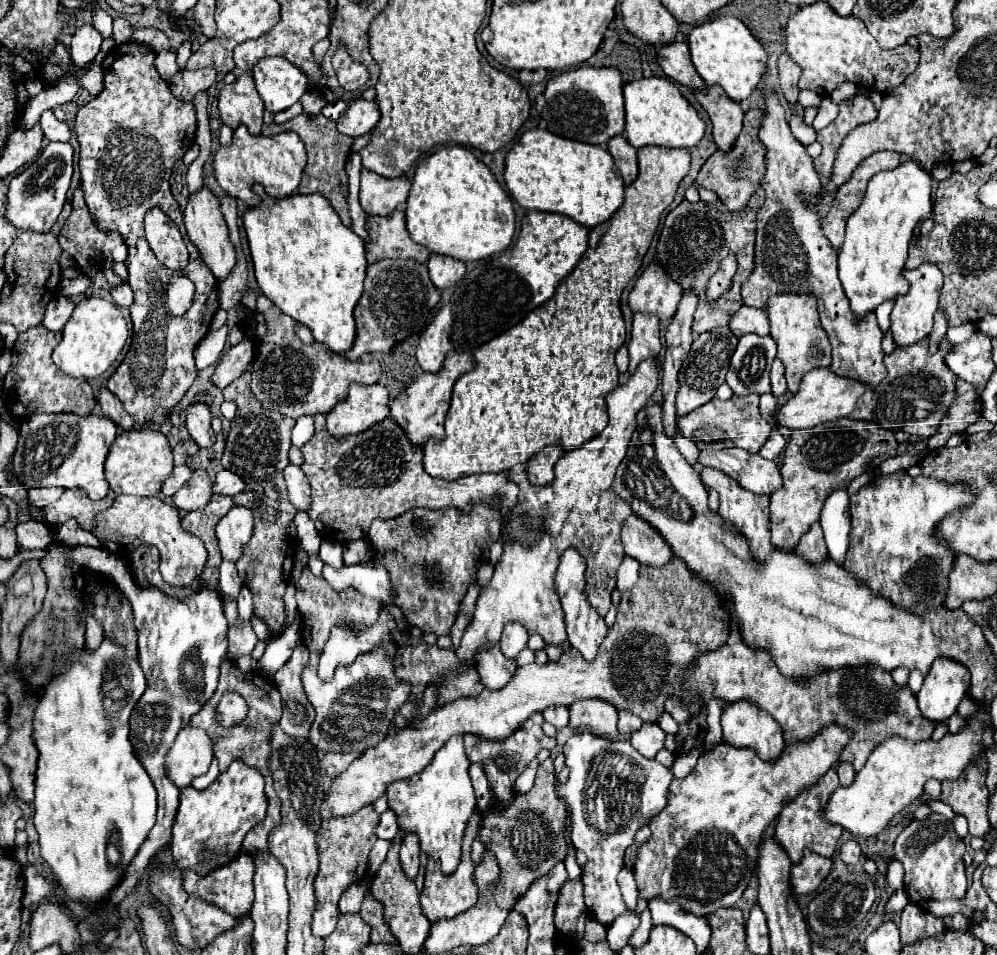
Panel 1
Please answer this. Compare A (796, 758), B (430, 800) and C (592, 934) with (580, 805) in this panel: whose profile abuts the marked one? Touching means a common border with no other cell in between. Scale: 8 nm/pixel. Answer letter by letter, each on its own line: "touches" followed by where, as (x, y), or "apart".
A: touches (665, 804)
B: apart
C: touches (598, 921)

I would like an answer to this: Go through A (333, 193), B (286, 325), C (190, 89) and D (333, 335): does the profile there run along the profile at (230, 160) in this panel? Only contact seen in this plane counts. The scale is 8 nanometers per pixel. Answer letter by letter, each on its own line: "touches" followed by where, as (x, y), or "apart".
A: touches (305, 151)
B: apart
C: apart
D: touches (266, 194)

